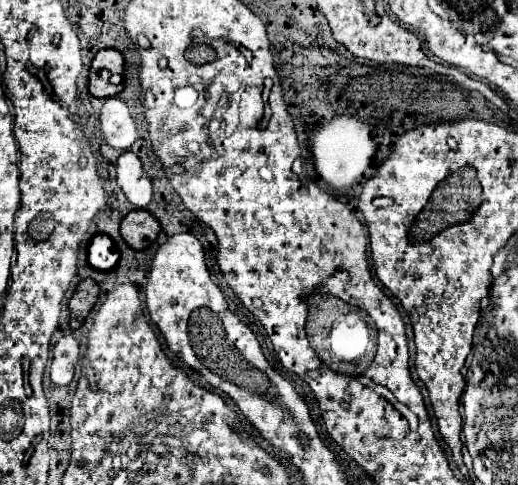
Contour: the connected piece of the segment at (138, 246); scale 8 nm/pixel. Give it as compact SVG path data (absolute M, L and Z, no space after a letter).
M145 209L131 211L121 221L121 237L135 251L147 249L157 239L157 233L159 221Z

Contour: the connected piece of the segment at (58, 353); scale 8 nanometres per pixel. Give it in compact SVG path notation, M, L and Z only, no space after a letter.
M71 335L61 337L53 347L53 361L49 369L51 381L55 385L69 385L75 373L77 359L79 359L79 343Z

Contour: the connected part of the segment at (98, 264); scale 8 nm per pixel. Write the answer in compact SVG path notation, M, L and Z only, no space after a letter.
M95 235L87 249L87 261L97 271L109 271L117 265L119 253L107 235Z

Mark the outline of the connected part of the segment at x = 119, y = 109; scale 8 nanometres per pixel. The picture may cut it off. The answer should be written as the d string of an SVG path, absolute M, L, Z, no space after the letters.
M109 97L101 107L101 133L109 147L127 151L137 139L137 127L129 115L129 107L123 99Z

